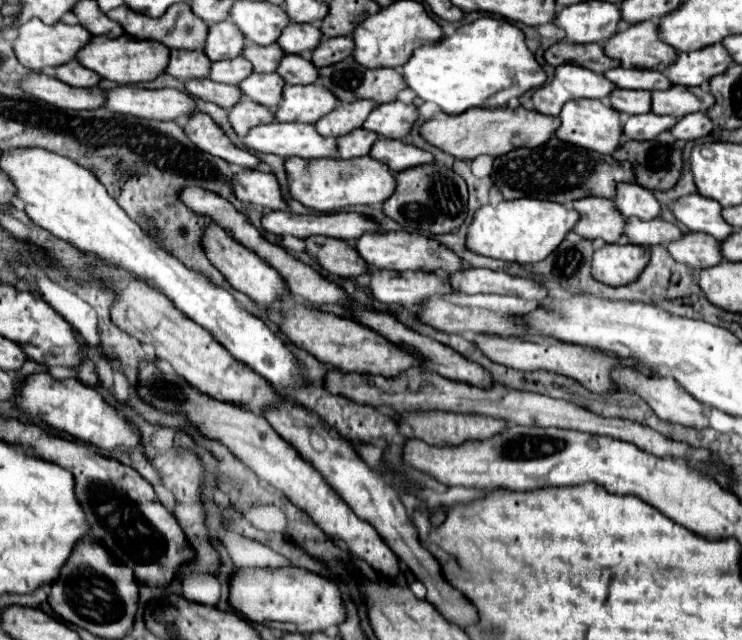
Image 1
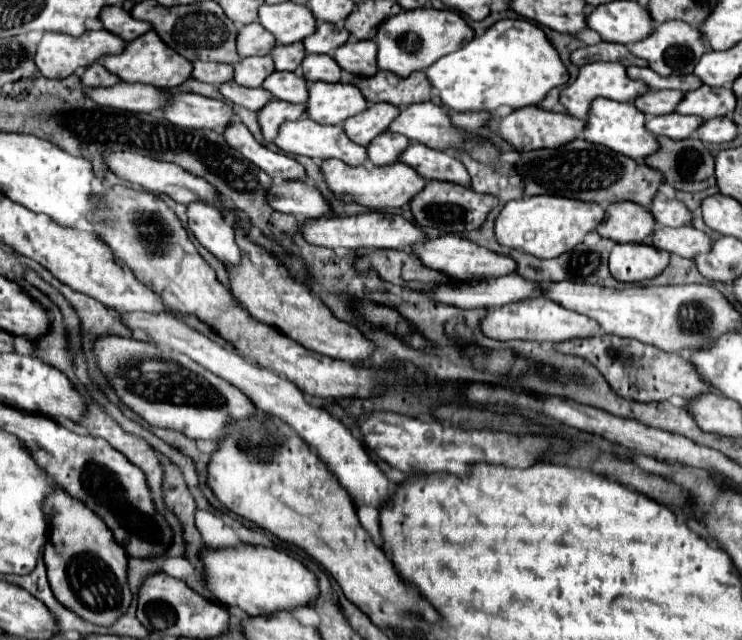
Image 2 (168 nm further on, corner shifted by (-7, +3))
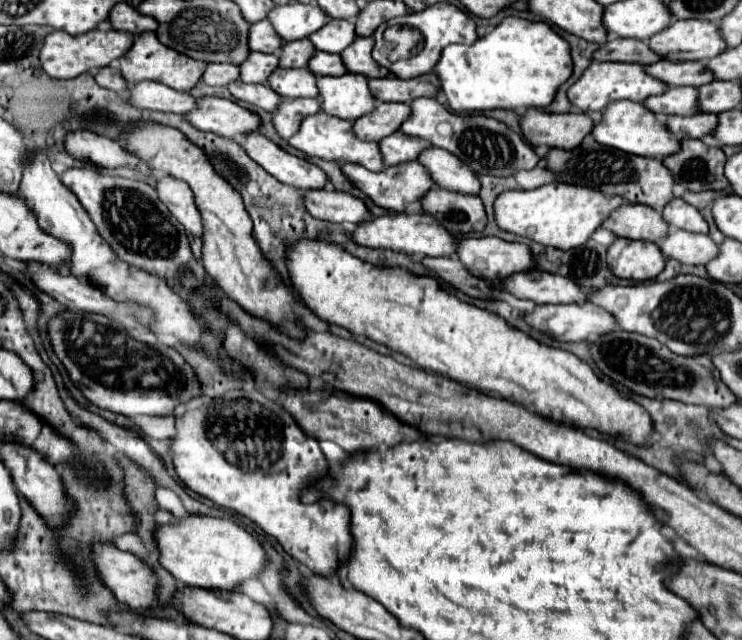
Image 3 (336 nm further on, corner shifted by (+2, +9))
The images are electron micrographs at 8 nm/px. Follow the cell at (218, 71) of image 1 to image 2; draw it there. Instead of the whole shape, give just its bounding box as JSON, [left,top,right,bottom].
[233,55,273,87]

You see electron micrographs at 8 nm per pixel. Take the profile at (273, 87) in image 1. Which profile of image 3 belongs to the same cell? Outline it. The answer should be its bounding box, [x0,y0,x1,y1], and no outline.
[268,67,318,99]

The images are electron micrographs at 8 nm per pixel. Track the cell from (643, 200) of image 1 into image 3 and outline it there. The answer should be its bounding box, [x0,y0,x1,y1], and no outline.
[662,199,708,235]

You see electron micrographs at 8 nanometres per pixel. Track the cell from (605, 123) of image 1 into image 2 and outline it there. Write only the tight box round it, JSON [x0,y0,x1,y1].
[583,99,655,159]

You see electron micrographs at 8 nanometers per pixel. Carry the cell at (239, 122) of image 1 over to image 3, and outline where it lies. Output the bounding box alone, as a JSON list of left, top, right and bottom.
[274,99,322,139]

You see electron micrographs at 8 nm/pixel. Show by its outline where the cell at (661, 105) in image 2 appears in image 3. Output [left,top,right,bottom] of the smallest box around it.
[646,87,698,115]

